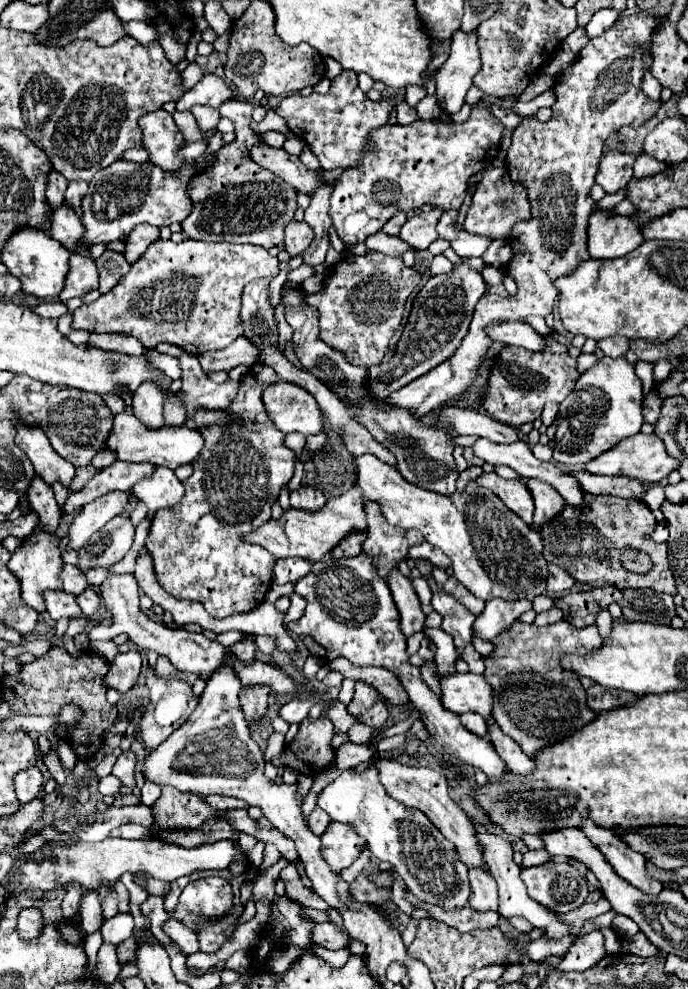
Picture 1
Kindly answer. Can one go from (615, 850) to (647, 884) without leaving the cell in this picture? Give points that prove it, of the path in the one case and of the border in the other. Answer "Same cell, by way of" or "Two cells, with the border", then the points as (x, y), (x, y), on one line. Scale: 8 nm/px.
Same cell, by way of (629, 867)

